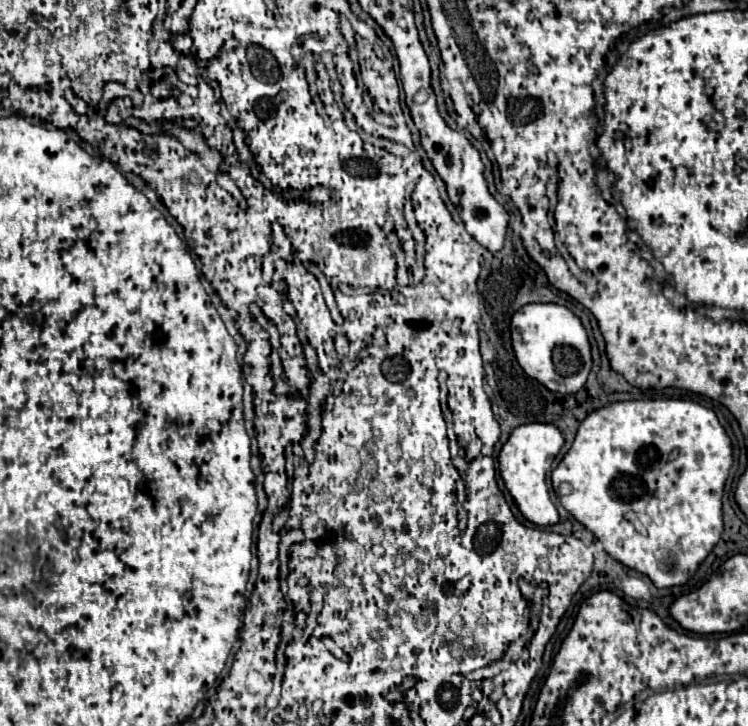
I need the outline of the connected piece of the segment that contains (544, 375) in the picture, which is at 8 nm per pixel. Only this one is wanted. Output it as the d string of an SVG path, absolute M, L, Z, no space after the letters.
M526 304L512 318L512 346L524 372L552 392L578 392L592 370L592 348L582 320L560 304Z

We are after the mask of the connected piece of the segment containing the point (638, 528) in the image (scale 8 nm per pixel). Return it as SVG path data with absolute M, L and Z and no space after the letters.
M661 399L661 400L630 400L619 401L608 404L600 410L594 410L586 416L586 420L580 424L576 440L564 460L558 464L558 468L552 472L552 484L560 486L562 482L568 482L572 486L572 492L562 496L564 508L580 522L584 524L594 536L604 544L604 550L614 556L618 562L622 562L628 568L634 568L642 574L646 574L656 588L668 588L668 586L678 586L686 584L692 574L698 570L698 566L706 560L706 556L712 552L712 548L718 544L722 532L724 532L724 520L722 520L722 494L724 494L724 484L732 466L732 442L722 428L718 416L692 400L684 399Z

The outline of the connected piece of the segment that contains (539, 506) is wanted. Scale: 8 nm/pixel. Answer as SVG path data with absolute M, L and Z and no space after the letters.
M534 422L534 424L518 426L510 434L508 442L504 444L504 448L498 456L500 474L502 474L502 480L508 488L508 492L512 494L520 512L536 526L548 526L548 524L552 526L560 520L558 508L550 500L550 492L546 486L546 472L550 470L550 466L562 446L564 446L564 436L554 424Z

